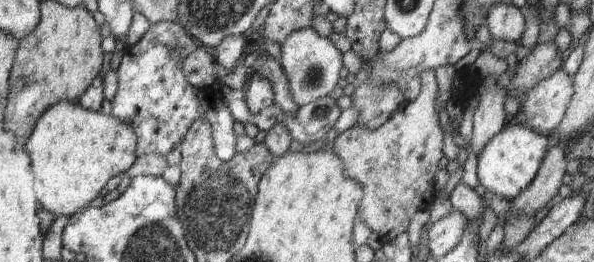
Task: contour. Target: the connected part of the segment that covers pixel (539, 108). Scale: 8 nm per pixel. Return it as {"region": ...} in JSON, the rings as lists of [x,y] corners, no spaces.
{"region":[[[559,68],[550,78],[542,79],[535,84],[527,93],[527,101],[521,107],[526,120],[523,124],[533,128],[540,134],[554,136],[555,129],[561,123],[567,106],[574,92],[574,76],[569,76],[563,68]]]}

